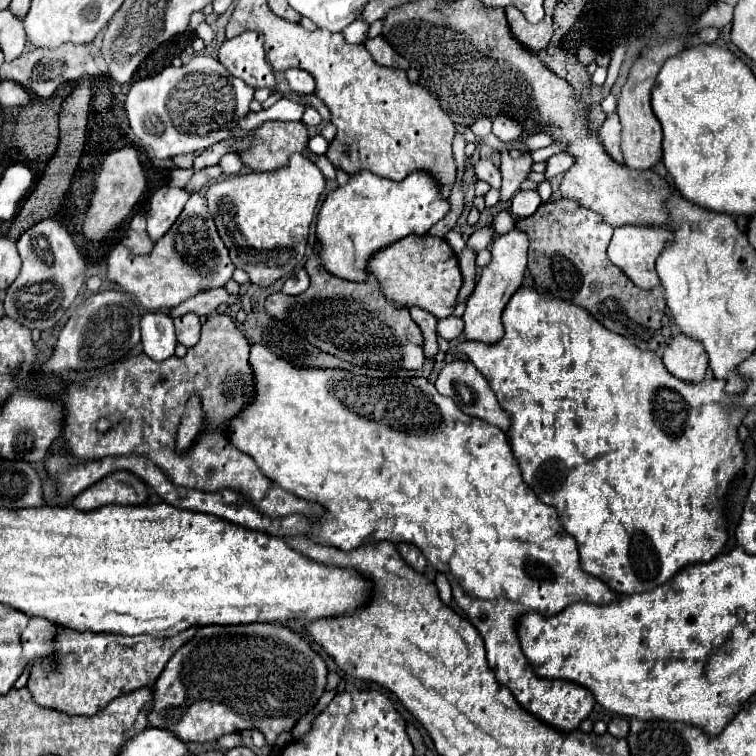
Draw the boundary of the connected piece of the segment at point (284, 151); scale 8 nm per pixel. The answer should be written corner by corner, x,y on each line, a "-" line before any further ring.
264,122
258,128
258,134
256,134
256,140
252,142
252,146
248,150
244,150
240,156
242,156
244,164
250,166
252,170
264,172
264,170
274,170
274,168
284,166
288,156
298,150
300,150
300,154
304,154
306,146
308,146
308,132
302,122

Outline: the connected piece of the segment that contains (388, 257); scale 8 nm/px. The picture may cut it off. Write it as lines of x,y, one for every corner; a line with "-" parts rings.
410,234
370,256
368,272
378,280
382,296
402,308
422,308
436,318
448,318
454,312
454,302
462,284
456,254
444,238
430,234

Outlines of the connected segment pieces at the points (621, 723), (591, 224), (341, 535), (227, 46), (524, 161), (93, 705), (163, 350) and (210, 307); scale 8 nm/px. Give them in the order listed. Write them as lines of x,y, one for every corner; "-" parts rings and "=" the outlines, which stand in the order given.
612,718
610,724
608,724
608,732
614,736
614,738
626,738
628,734
628,720
626,718
=
548,200
538,206
534,216
526,216
518,220
518,228
528,232
530,236
530,250
528,250
528,270
534,276
534,284
550,290
556,298
562,298
566,302
578,304
586,308
600,324
604,324
608,330
626,336
632,340
638,348
656,352
658,348
664,348
662,338
662,316
666,314
666,298
662,286
654,290
640,290
630,282
630,278
610,262
606,256
608,242
612,238
614,228
604,220
598,212
576,212
576,204
570,200
=
262,344
252,346
252,366
256,380
254,404
250,404
238,418
234,418
234,422
230,422
228,436
238,450
256,460
258,468
264,468
264,476
268,476
272,482
298,498
322,504
326,508
322,522
308,526
306,520
302,520
298,514
280,520
264,518
262,514
254,512
252,506
234,490
184,492
184,488
168,482
162,470
138,456
118,456
88,462
78,462
70,456
52,456
46,460
46,468
58,482
60,502
70,504
78,492
98,482
106,474
114,470
128,470
138,474
168,504
176,508
214,514
252,530
266,530
270,534
308,532
316,542
342,550
354,550
376,540
414,544
422,550
436,572
446,574
452,586
454,602
468,614
470,622
488,644
486,658
496,674
496,680
506,686
520,702
520,706
530,710
530,714
536,718
558,730
576,730
594,706
592,692
566,680
538,678
520,648
518,622
528,612
554,616
576,602
586,600
590,604
604,606
616,602
620,596
616,596
600,578
582,570
576,540
564,532
558,510
554,510
554,506
544,506
534,490
522,482
518,464
510,454
510,446
502,430
482,422
480,418
462,414
462,410
454,406
452,398
438,394
434,384
426,378
382,380
356,376
344,370
294,368
286,360
278,360
276,354
272,354
=
244,32
234,40
226,40
218,50
218,60
232,76
242,78
248,86
276,92
274,70
266,62
258,32
=
504,154
502,166
500,166
500,172
502,172
500,200
502,202
510,200
518,192
518,186
520,186
522,180
526,180
526,174
530,172
530,166
532,166
532,158
528,154
522,154
516,160
=
57,625
52,642
54,658
50,662
34,662
26,688
40,706
56,708
66,714
92,716
102,710
110,700
120,694
150,686
158,680
160,672
176,650
186,644
194,634
196,626
170,638
152,636
122,636
118,634
78,633
68,627
=
148,312
140,318
140,328
142,328
142,348
148,358
162,362
174,354
176,336
172,318
168,314
=
218,288
218,290
210,290
210,292
202,292
202,294
196,294
194,298
182,302
182,306
176,306
172,308
172,318
176,316
184,316
188,312
194,312
198,316
208,316
216,310
216,306
220,304
236,304
236,296
234,294
228,294
226,288

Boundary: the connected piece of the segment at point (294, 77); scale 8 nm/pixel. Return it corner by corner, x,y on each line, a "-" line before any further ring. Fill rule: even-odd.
286,70
286,78
292,92
296,92
298,96
306,96
314,92
314,78
304,70

